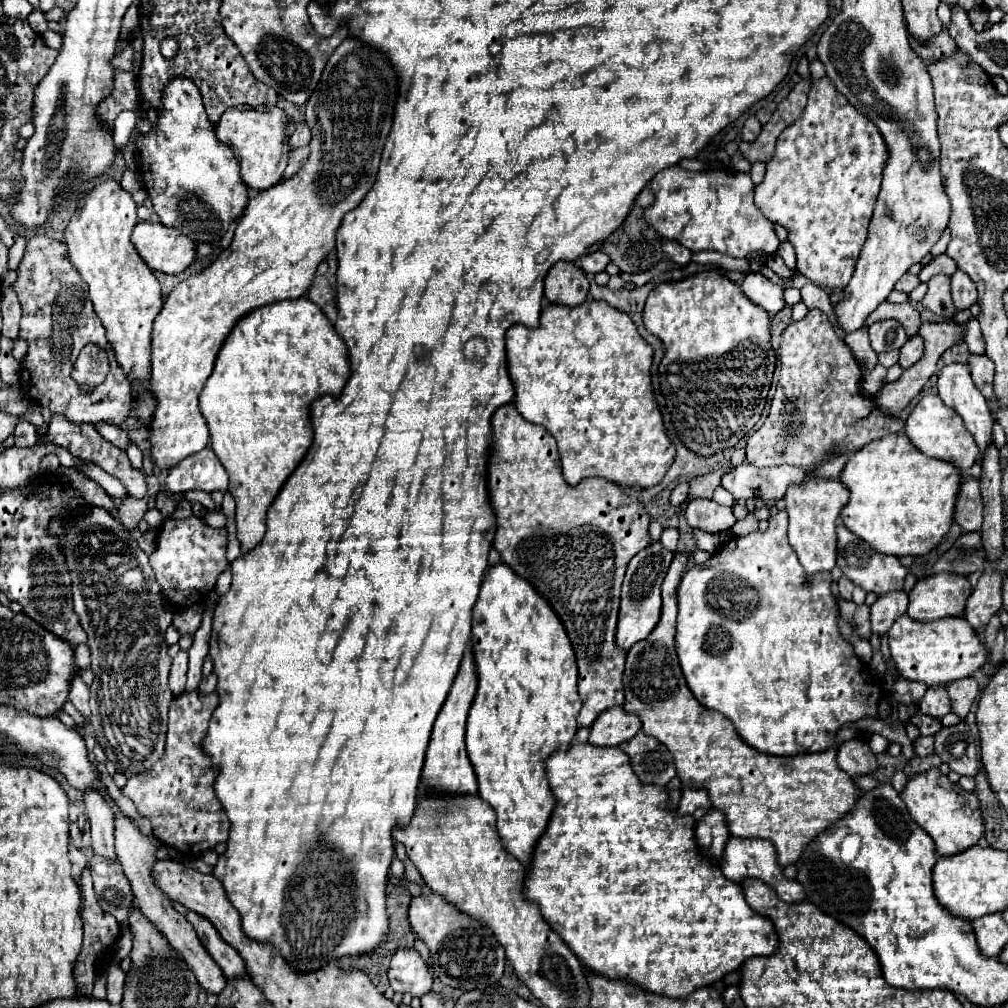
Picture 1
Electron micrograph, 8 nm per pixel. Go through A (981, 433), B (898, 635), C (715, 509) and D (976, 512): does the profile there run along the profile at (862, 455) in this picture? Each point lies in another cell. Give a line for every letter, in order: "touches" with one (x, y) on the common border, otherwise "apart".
A: apart
B: apart
C: apart
D: touches (956, 499)

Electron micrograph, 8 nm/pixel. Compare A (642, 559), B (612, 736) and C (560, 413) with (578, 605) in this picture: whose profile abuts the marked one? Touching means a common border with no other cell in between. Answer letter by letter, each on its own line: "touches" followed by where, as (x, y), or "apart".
A: touches (619, 597)
B: touches (602, 712)
C: touches (559, 454)

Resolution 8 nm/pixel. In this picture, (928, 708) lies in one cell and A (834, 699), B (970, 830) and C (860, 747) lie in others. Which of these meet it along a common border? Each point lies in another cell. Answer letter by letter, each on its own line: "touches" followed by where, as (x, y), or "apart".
A: apart
B: apart
C: apart

